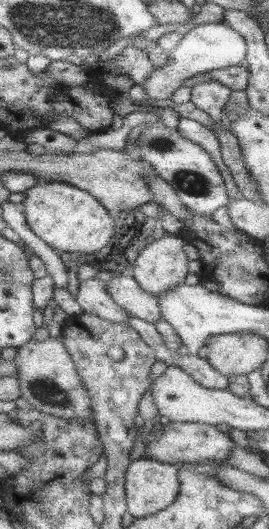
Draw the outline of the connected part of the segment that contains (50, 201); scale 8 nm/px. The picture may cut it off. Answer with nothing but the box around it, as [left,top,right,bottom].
[22,182,116,258]

